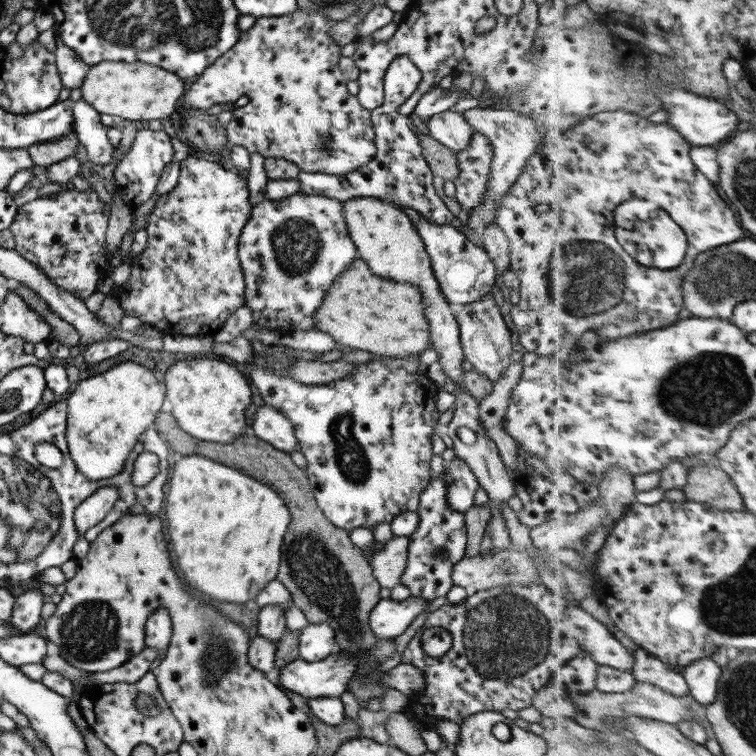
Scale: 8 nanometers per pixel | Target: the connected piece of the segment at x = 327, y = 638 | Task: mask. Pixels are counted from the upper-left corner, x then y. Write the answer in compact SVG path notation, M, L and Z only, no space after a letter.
M307 623L299 631L297 641L298 658L305 662L317 662L337 651L337 643L333 639L335 633L325 623Z

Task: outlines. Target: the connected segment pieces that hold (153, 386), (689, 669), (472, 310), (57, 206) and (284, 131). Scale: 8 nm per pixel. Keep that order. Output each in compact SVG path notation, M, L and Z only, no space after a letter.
M123 362L108 368L103 373L81 379L69 393L64 401L67 404L67 416L65 427L65 442L69 450L69 456L73 460L77 470L87 480L103 480L119 475L126 458L141 432L151 426L155 414L158 414L161 400L164 399L165 387L160 386L151 370L143 368L143 364L149 362Z
M707 657L697 659L683 668L683 675L689 683L690 694L699 703L707 707L717 701L723 670L715 660Z
M486 294L477 301L462 304L461 310L457 312L455 318L457 318L459 328L458 342L463 360L471 364L473 369L485 375L491 382L497 381L511 364L509 356L512 350L509 330L499 315L499 308L492 294Z
M66 189L48 197L37 197L19 206L8 229L13 234L14 250L19 256L39 268L54 286L84 301L96 291L97 279L109 275L107 270L109 270L109 261L112 259L113 252L107 250L104 242L109 215L108 205L97 198L95 191Z
M299 9L285 16L256 18L254 24L248 28L246 32L241 32L241 35L237 38L237 42L235 42L227 52L221 54L215 62L211 62L201 74L197 75L195 82L187 84L185 92L183 92L183 95L179 98L177 104L178 110L185 107L205 110L213 106L213 104L233 104L239 96L245 95L249 98L249 102L245 104L245 106L233 107L231 110L232 117L225 126L225 136L230 145L243 146L250 154L259 154L259 156L263 156L263 158L283 158L283 160L293 162L293 164L303 172L333 174L340 178L343 177L344 174L357 170L359 166L363 166L363 164L367 164L369 160L373 159L373 154L375 154L375 135L371 122L369 121L370 110L363 108L359 102L357 102L357 97L349 94L345 87L347 80L341 75L341 71L339 71L339 67L337 67L337 61L341 57L341 47L327 34L327 30L335 23L335 21L327 19L327 17L320 14L320 12L310 12L310 10Z

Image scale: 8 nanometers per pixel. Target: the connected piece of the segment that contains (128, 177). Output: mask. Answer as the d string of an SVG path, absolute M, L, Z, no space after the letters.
M139 128L129 150L117 161L112 171L114 194L119 194L121 202L131 212L155 193L155 187L163 167L169 164L173 158L173 146L169 139L168 134L161 129L152 131L147 128Z

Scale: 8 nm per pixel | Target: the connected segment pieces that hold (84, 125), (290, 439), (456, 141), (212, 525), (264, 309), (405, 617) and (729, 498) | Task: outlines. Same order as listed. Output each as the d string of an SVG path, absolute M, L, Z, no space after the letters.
M81 98L73 104L72 132L79 144L85 148L87 162L103 167L111 162L113 146L105 136L107 128L101 124L99 115L97 110Z
M267 404L255 408L251 420L253 434L281 453L290 453L295 450L297 439L293 434L293 425L285 418L282 412Z
M445 110L439 114L433 114L429 120L425 120L428 128L428 135L446 146L450 151L461 152L467 147L467 142L471 138L469 123L465 121L463 113Z
M193 455L176 459L169 476L169 488L165 494L165 520L169 532L169 546L175 556L175 566L183 574L183 580L197 592L219 600L241 604L257 596L267 582L275 579L280 562L280 548L283 535L291 520L285 503L258 479L235 469L229 470L223 464Z
M299 192L279 200L263 199L250 208L249 219L239 233L237 255L244 279L244 306L251 310L252 322L279 334L315 329L313 314L327 288L355 258L341 208L341 202L333 198Z
M409 596L405 600L379 599L369 612L369 628L377 639L394 639L399 636L427 604L421 598Z
M698 463L690 469L683 491L688 500L703 502L721 510L745 511L736 483L719 465Z

